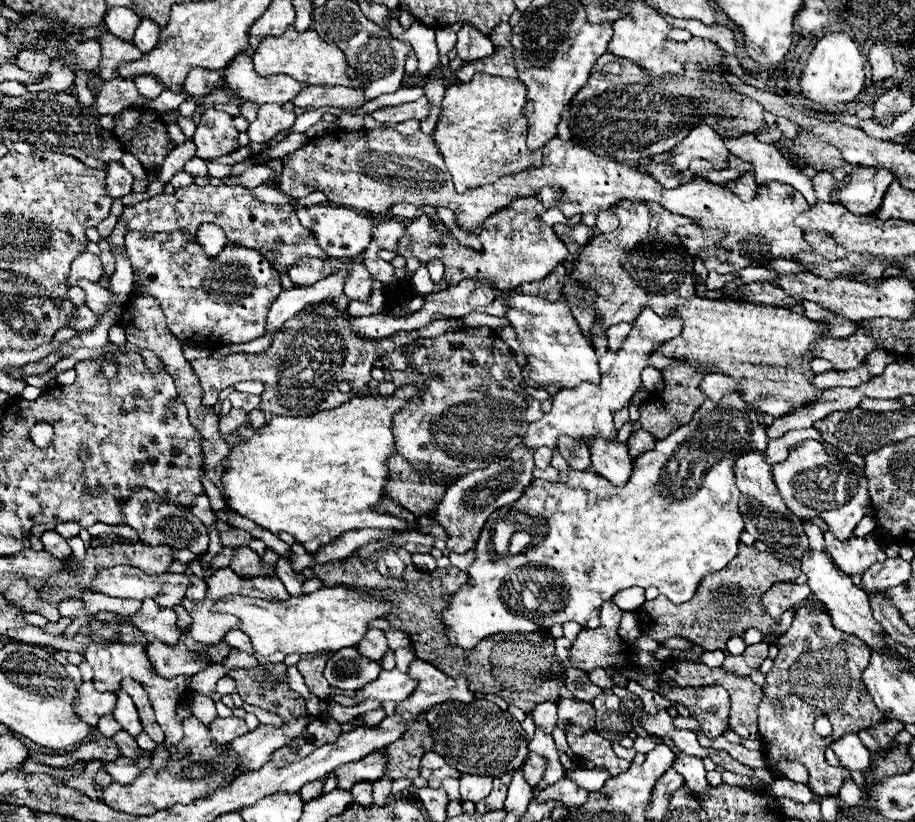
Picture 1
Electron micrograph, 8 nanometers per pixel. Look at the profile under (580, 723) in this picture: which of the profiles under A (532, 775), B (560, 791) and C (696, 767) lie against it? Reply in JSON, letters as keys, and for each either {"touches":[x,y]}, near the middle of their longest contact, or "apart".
{"A":"apart","B":"apart","C":"apart"}

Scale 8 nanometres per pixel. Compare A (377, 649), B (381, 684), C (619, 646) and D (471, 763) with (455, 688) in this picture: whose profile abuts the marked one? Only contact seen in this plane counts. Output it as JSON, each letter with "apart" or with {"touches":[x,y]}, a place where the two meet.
{"A":"apart","B":{"touches":[412,689]},"C":"apart","D":{"touches":[447,702]}}

